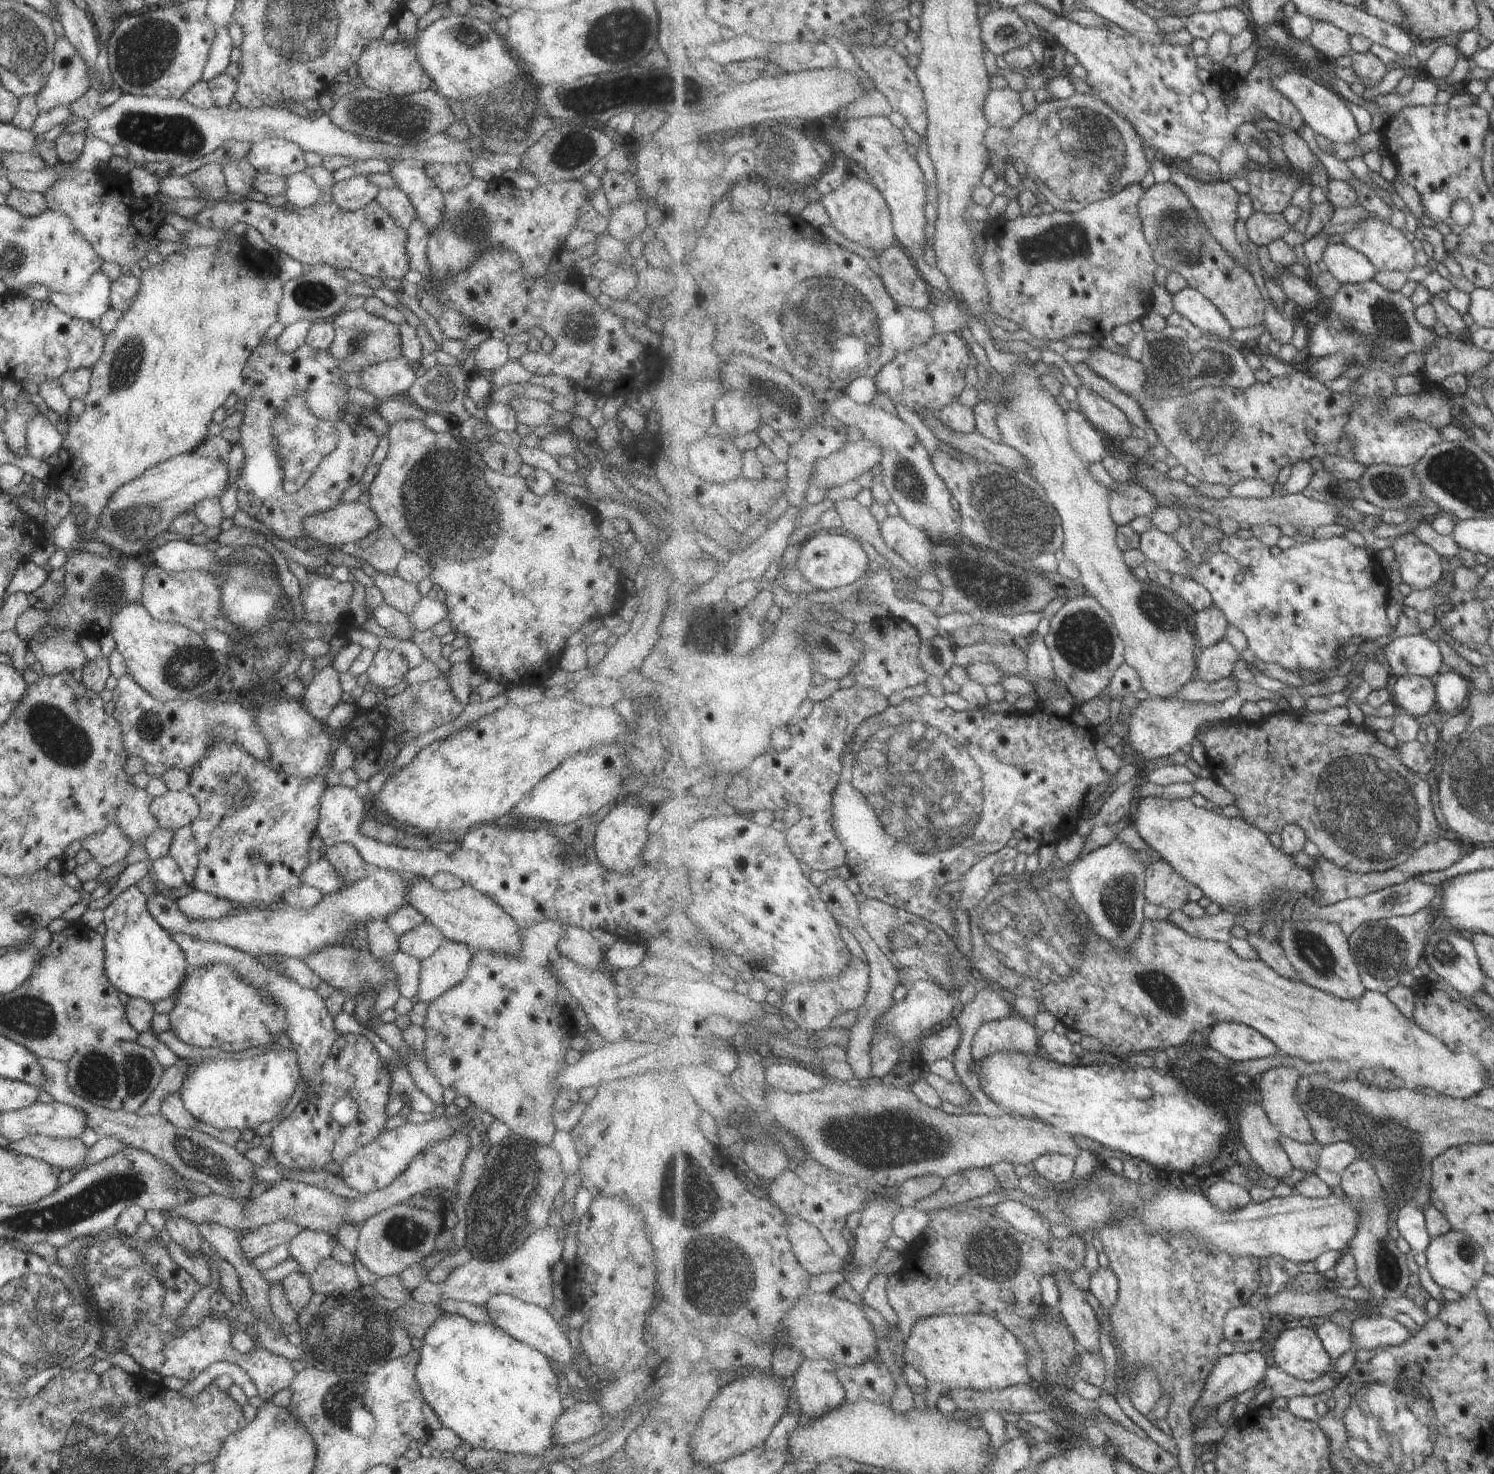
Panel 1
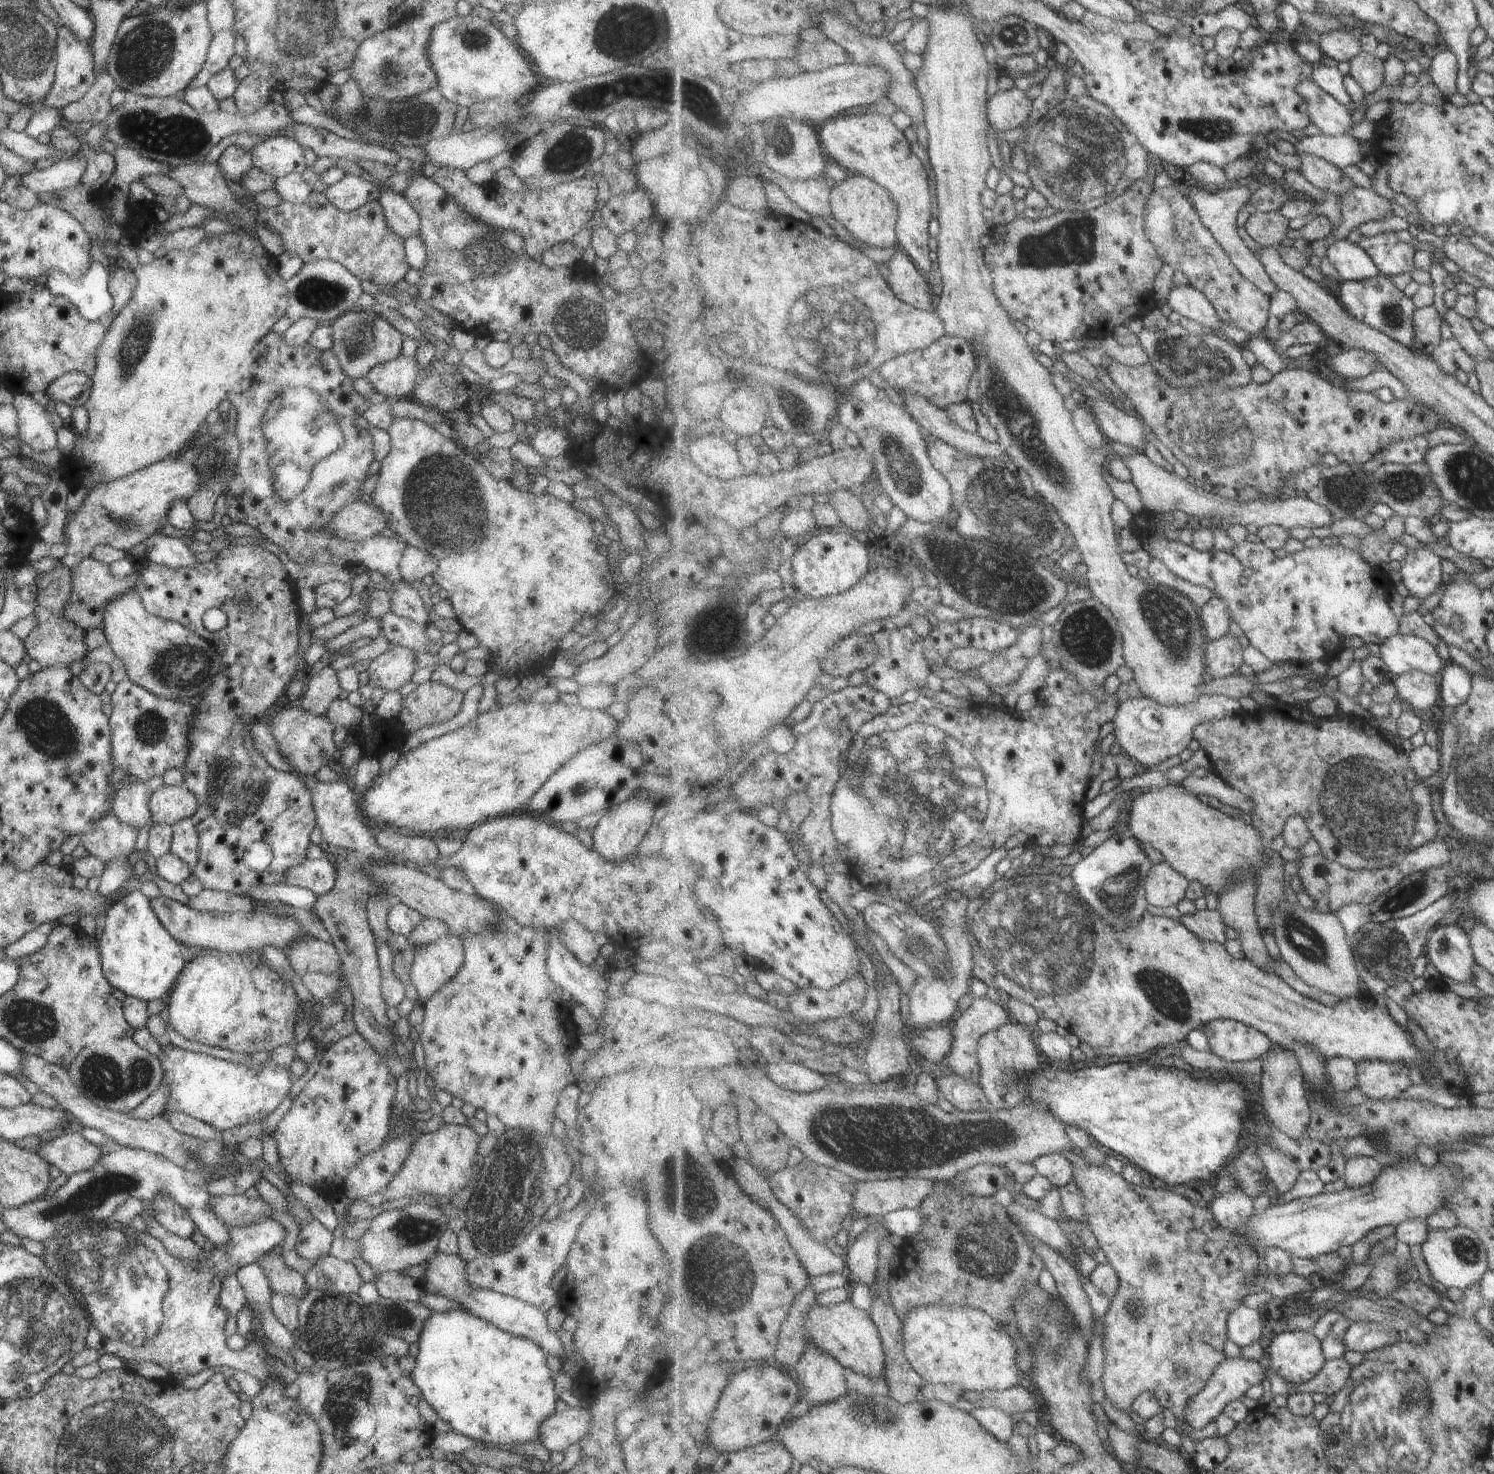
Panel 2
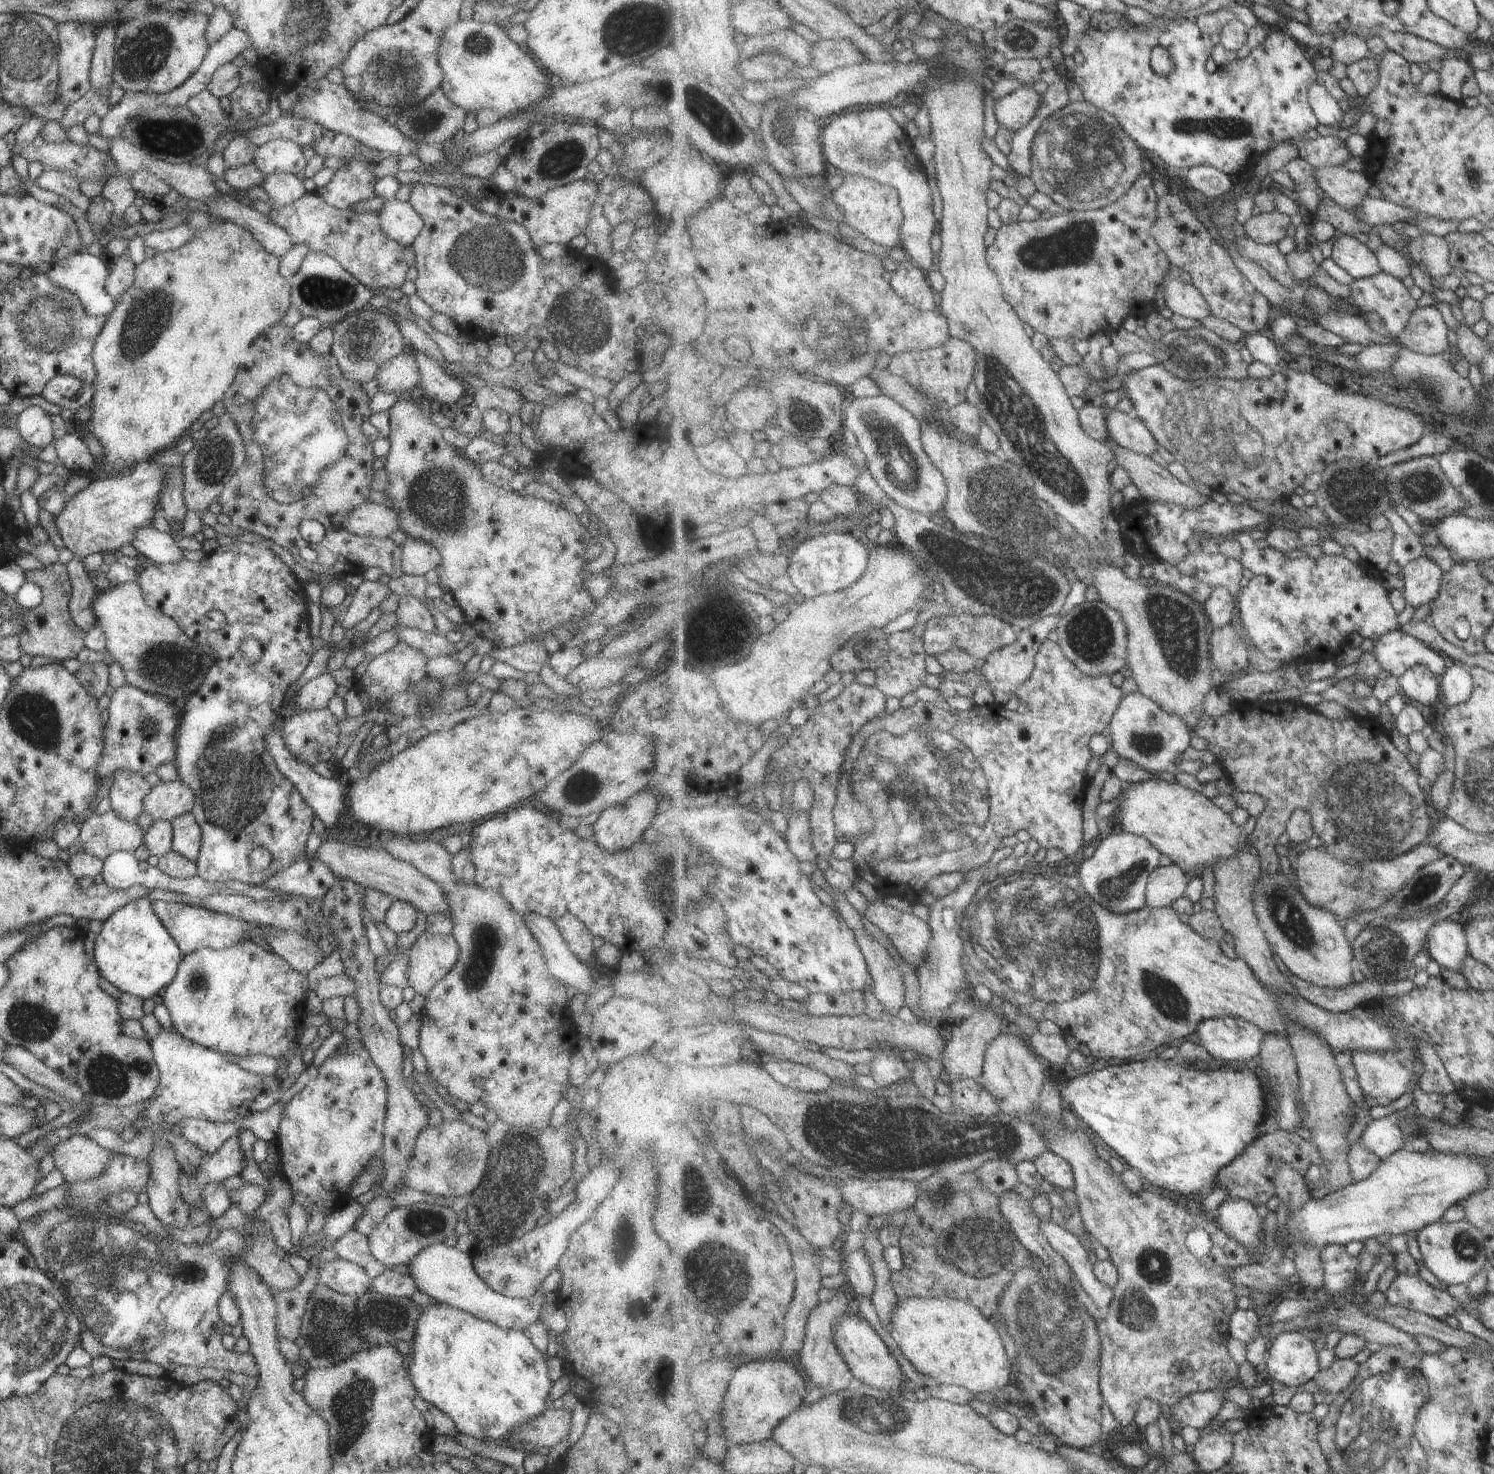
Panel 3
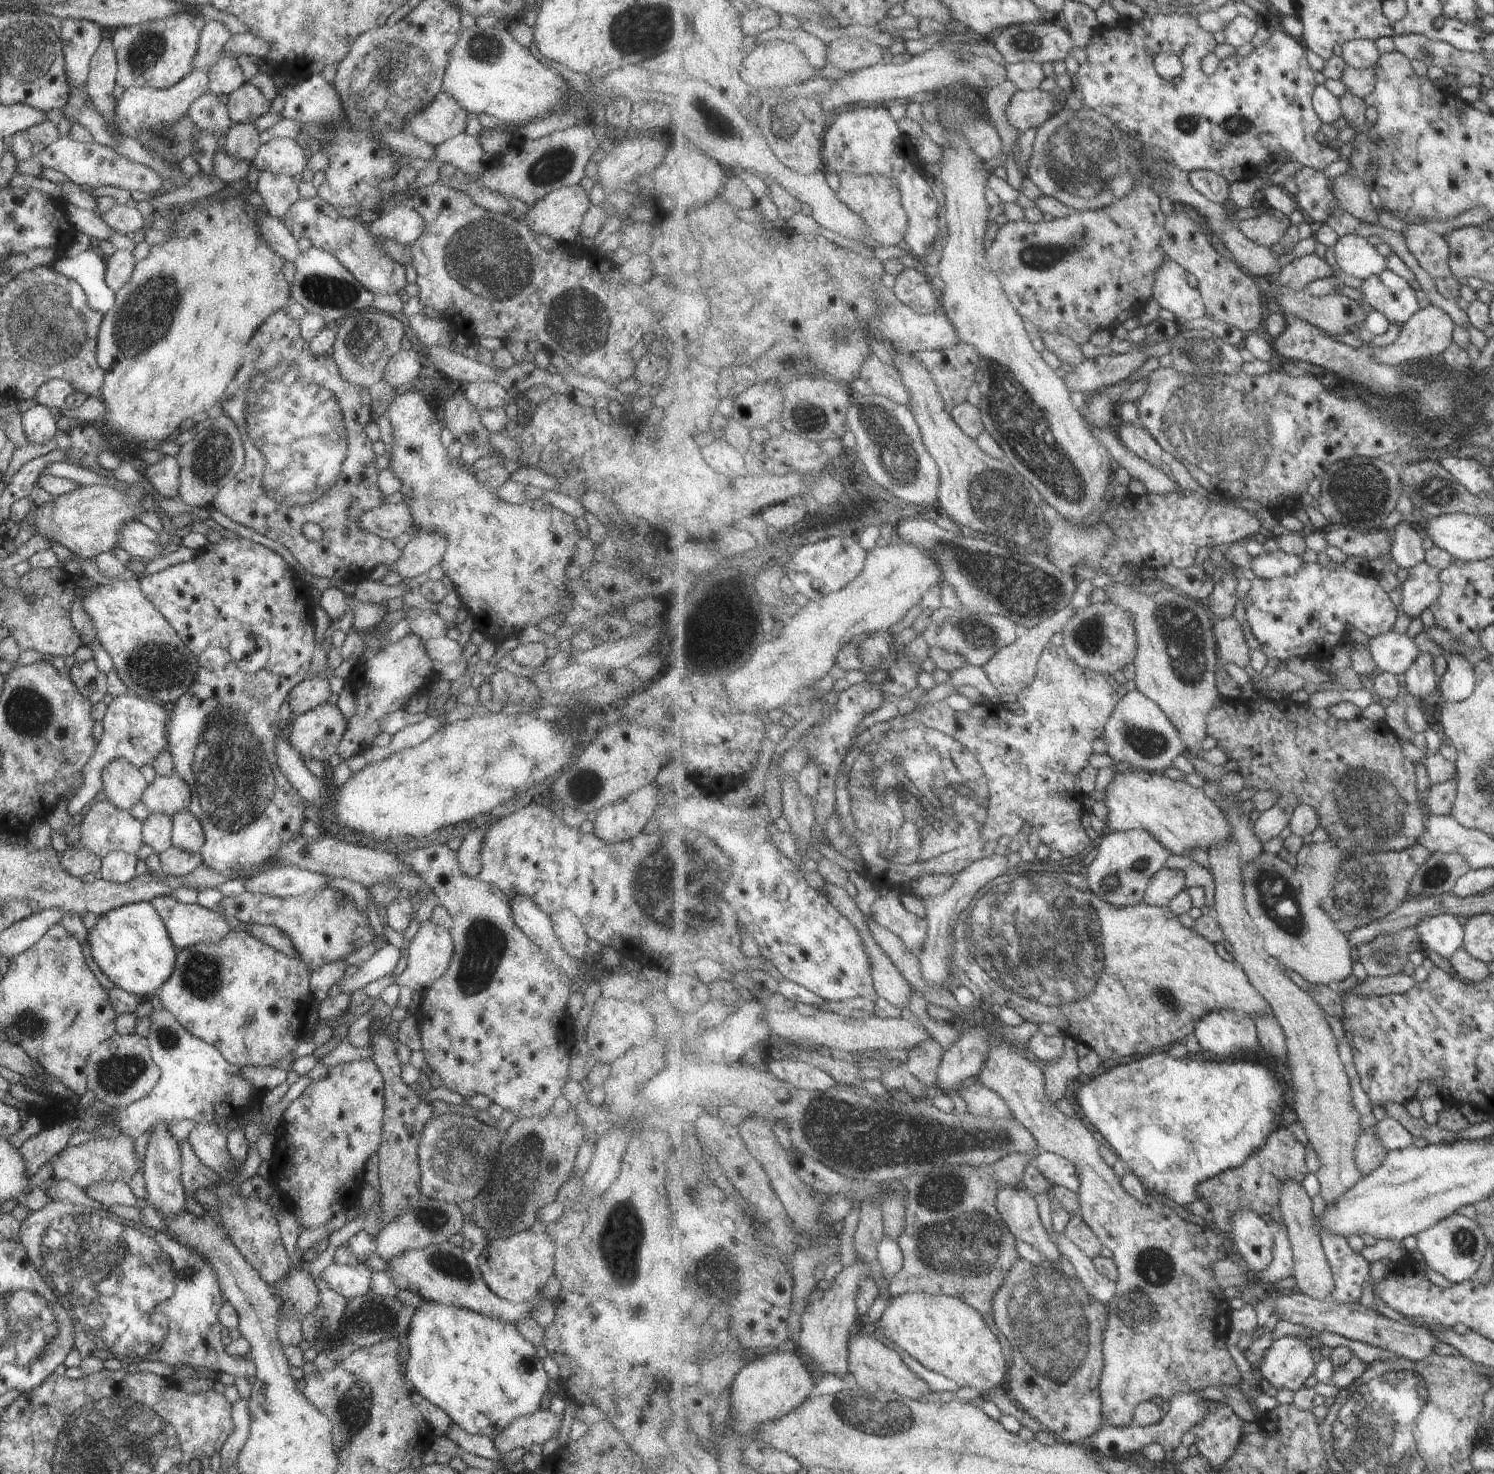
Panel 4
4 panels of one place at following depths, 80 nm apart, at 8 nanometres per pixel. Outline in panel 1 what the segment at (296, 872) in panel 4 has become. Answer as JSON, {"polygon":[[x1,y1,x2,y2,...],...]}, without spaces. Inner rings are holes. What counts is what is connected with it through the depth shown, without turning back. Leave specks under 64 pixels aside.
{"polygon":[[323,855,321,859,310,862,301,872,301,884,317,888,323,895,338,891,343,886,342,877]]}

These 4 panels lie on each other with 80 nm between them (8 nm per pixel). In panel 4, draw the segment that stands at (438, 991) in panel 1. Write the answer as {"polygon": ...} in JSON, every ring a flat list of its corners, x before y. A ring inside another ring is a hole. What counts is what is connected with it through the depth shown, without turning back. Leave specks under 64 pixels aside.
{"polygon":[[432,919,420,923,419,929,409,942,407,967,396,979,401,987,408,986,414,992,423,994,429,986,444,974,454,952,454,943,448,929,437,925]]}

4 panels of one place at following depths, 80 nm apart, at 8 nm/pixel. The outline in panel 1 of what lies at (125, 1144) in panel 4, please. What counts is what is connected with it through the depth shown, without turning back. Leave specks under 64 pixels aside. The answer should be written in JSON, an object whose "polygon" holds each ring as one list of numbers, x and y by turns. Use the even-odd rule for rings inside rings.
{"polygon":[[43,1134,30,1135,11,1141,7,1149,43,1160,62,1170,78,1169,85,1162,86,1155,89,1154,89,1147,82,1142,80,1136,61,1139]]}

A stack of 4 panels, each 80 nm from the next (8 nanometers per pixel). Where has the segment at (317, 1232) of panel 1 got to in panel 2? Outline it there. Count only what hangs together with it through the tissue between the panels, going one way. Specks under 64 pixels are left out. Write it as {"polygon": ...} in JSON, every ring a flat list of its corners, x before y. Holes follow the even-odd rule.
{"polygon":[[312,1219,300,1228,295,1249,306,1260,318,1260,329,1254,334,1239,333,1232,317,1219]]}

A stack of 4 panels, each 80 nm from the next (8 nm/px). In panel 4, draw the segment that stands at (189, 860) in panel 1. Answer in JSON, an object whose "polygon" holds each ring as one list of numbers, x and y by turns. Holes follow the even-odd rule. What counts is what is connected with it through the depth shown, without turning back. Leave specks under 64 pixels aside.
{"polygon":[[180,811,171,816,173,820,173,845,179,849,195,853,201,850,205,841,205,830,201,822,188,811]]}

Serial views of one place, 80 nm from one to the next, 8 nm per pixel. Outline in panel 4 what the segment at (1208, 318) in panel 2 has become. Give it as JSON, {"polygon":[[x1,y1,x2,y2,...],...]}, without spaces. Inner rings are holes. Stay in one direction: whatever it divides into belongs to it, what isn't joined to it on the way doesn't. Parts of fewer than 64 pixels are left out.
{"polygon":[[1168,256,1165,264,1157,270,1157,284,1153,294,1161,308,1166,308,1177,316,1180,326,1185,321,1194,321,1207,314,1202,291,1188,285,1187,273,1177,260]]}

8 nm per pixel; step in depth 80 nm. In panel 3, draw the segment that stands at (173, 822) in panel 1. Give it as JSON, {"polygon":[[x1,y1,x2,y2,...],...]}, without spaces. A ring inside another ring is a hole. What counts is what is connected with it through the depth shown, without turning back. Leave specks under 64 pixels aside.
{"polygon":[[180,778,160,781,151,787,144,797,143,810,153,820,173,818,191,812,194,806,194,791]]}

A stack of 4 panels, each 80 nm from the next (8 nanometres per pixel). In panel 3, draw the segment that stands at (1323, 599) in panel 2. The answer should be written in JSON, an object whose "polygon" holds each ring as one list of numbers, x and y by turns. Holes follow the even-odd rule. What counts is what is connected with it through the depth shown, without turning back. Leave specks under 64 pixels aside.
{"polygon":[[1192,553,1176,565,1183,573,1198,577,1213,586,1226,587,1240,598,1241,618,1254,644,1265,656,1284,663,1293,663,1301,655,1318,654,1314,646,1334,646,1346,642,1339,638,1343,632,1362,632,1374,643,1385,634,1400,630,1398,610,1390,600,1381,571,1362,562,1354,563,1345,555,1325,554,1316,559,1303,556,1290,558,1292,566,1272,574,1256,575,1250,584,1242,587,1245,565,1222,553]]}

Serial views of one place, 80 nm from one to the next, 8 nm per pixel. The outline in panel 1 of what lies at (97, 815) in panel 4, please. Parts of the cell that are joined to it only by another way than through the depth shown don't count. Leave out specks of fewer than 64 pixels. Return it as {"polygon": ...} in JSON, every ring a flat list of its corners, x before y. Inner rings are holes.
{"polygon":[[114,820,100,834,86,837,80,844,92,854,96,866,101,869,125,859,131,840]]}

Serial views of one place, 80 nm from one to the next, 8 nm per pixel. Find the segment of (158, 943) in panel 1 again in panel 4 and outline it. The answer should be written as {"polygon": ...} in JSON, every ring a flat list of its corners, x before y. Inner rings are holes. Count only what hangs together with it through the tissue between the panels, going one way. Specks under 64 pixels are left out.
{"polygon":[[138,901,122,905,97,919,96,925,88,930,87,939,91,953,102,972,122,990,146,1000,150,994,158,992,161,984,174,972,178,950,175,948,164,921,151,901]]}

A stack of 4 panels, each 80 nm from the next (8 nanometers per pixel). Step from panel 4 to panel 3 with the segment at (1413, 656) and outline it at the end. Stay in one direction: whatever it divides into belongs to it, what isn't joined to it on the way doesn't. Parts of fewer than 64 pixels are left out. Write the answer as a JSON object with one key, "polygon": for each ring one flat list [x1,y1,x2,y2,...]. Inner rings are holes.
{"polygon":[[1402,628,1382,635,1375,645,1374,654,1386,671,1399,678,1418,665,1429,666,1440,678,1449,669,1448,658]]}

